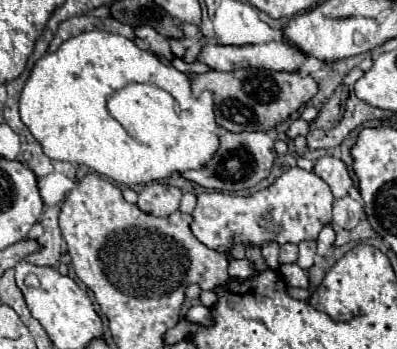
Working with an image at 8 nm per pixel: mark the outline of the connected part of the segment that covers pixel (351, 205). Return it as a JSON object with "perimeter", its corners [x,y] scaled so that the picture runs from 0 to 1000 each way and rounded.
{"perimeter":[[[884,562],[854,567],[839,579],[839,642],[884,659],[904,642],[904,625],[914,613],[914,596],[904,579],[894,579]]]}

